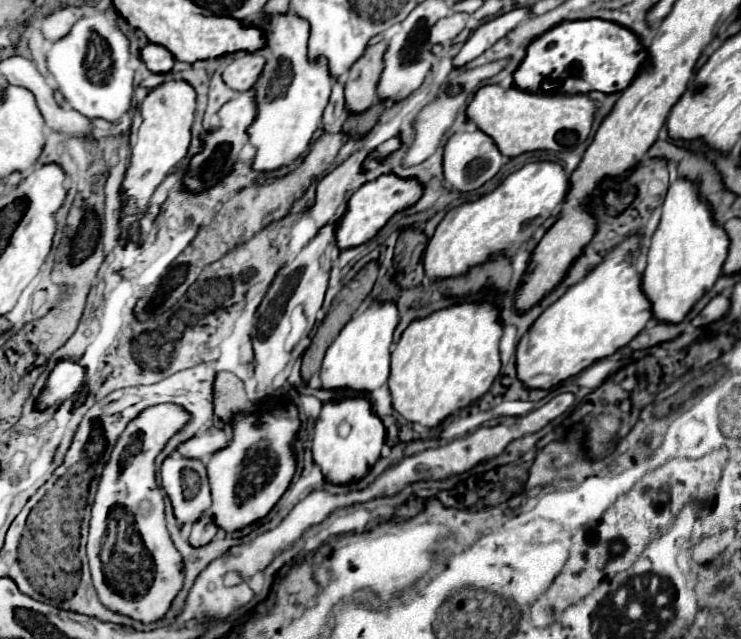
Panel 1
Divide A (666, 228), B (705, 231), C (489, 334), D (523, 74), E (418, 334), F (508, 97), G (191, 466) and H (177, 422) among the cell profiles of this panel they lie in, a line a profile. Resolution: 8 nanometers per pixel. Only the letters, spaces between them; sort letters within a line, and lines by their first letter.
A B
C E
D
F
G
H

